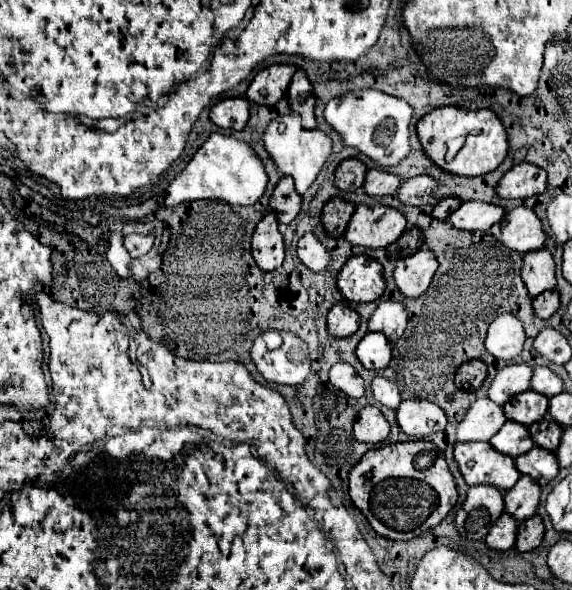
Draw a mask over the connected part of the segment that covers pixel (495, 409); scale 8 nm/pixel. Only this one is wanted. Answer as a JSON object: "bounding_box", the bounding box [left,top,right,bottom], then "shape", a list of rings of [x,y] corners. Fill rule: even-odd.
{"bounding_box":[457,397,507,441],"shape":[[[479,397],[457,427],[457,441],[489,441],[507,421],[501,405],[489,397]]]}

